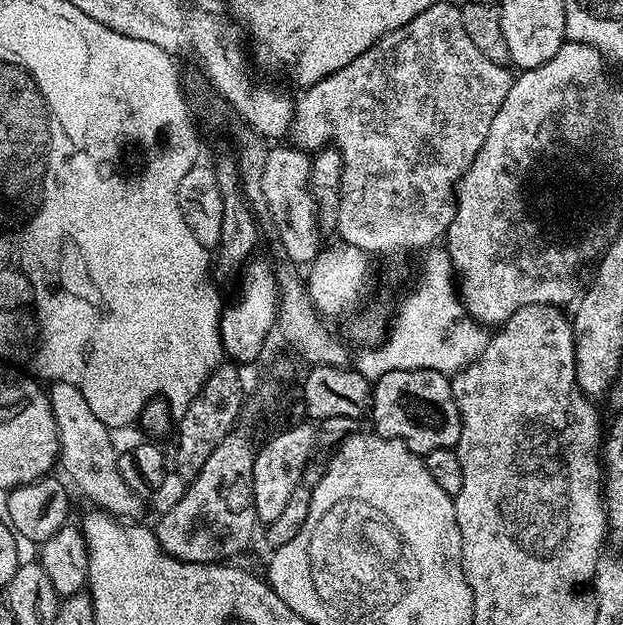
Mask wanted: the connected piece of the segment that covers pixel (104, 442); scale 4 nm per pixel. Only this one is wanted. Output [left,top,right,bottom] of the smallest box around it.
[48,382,143,518]

